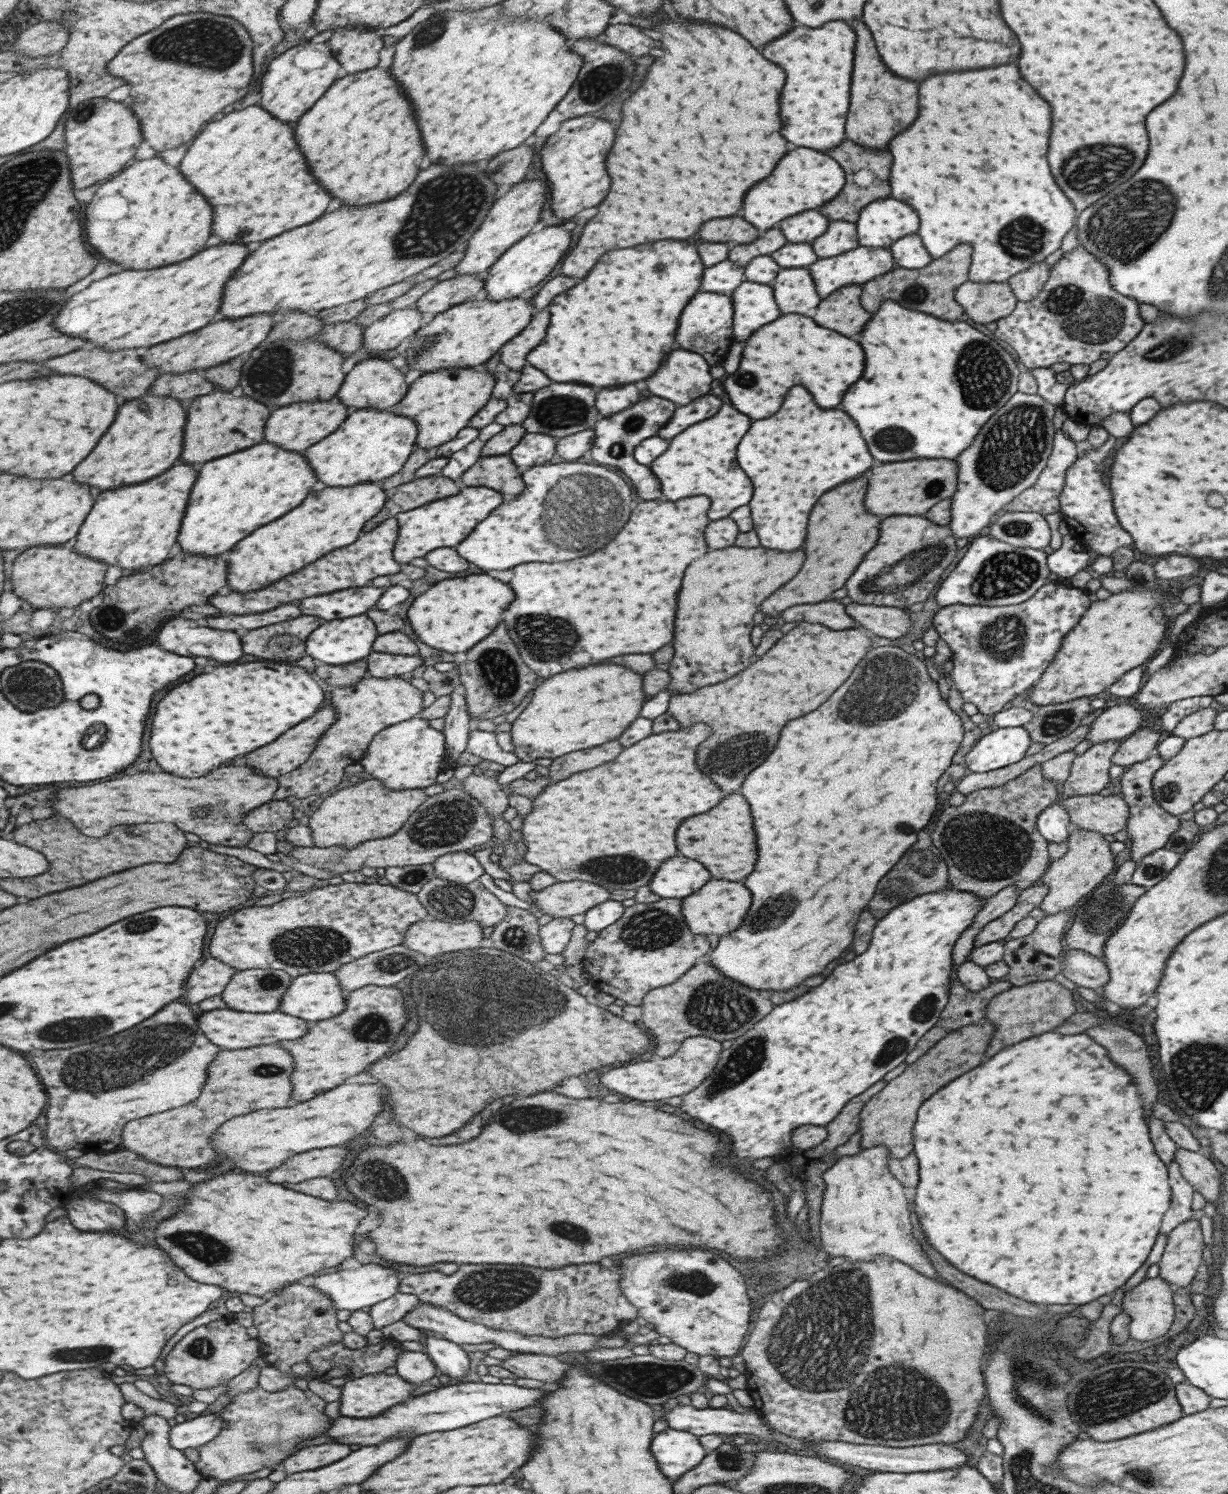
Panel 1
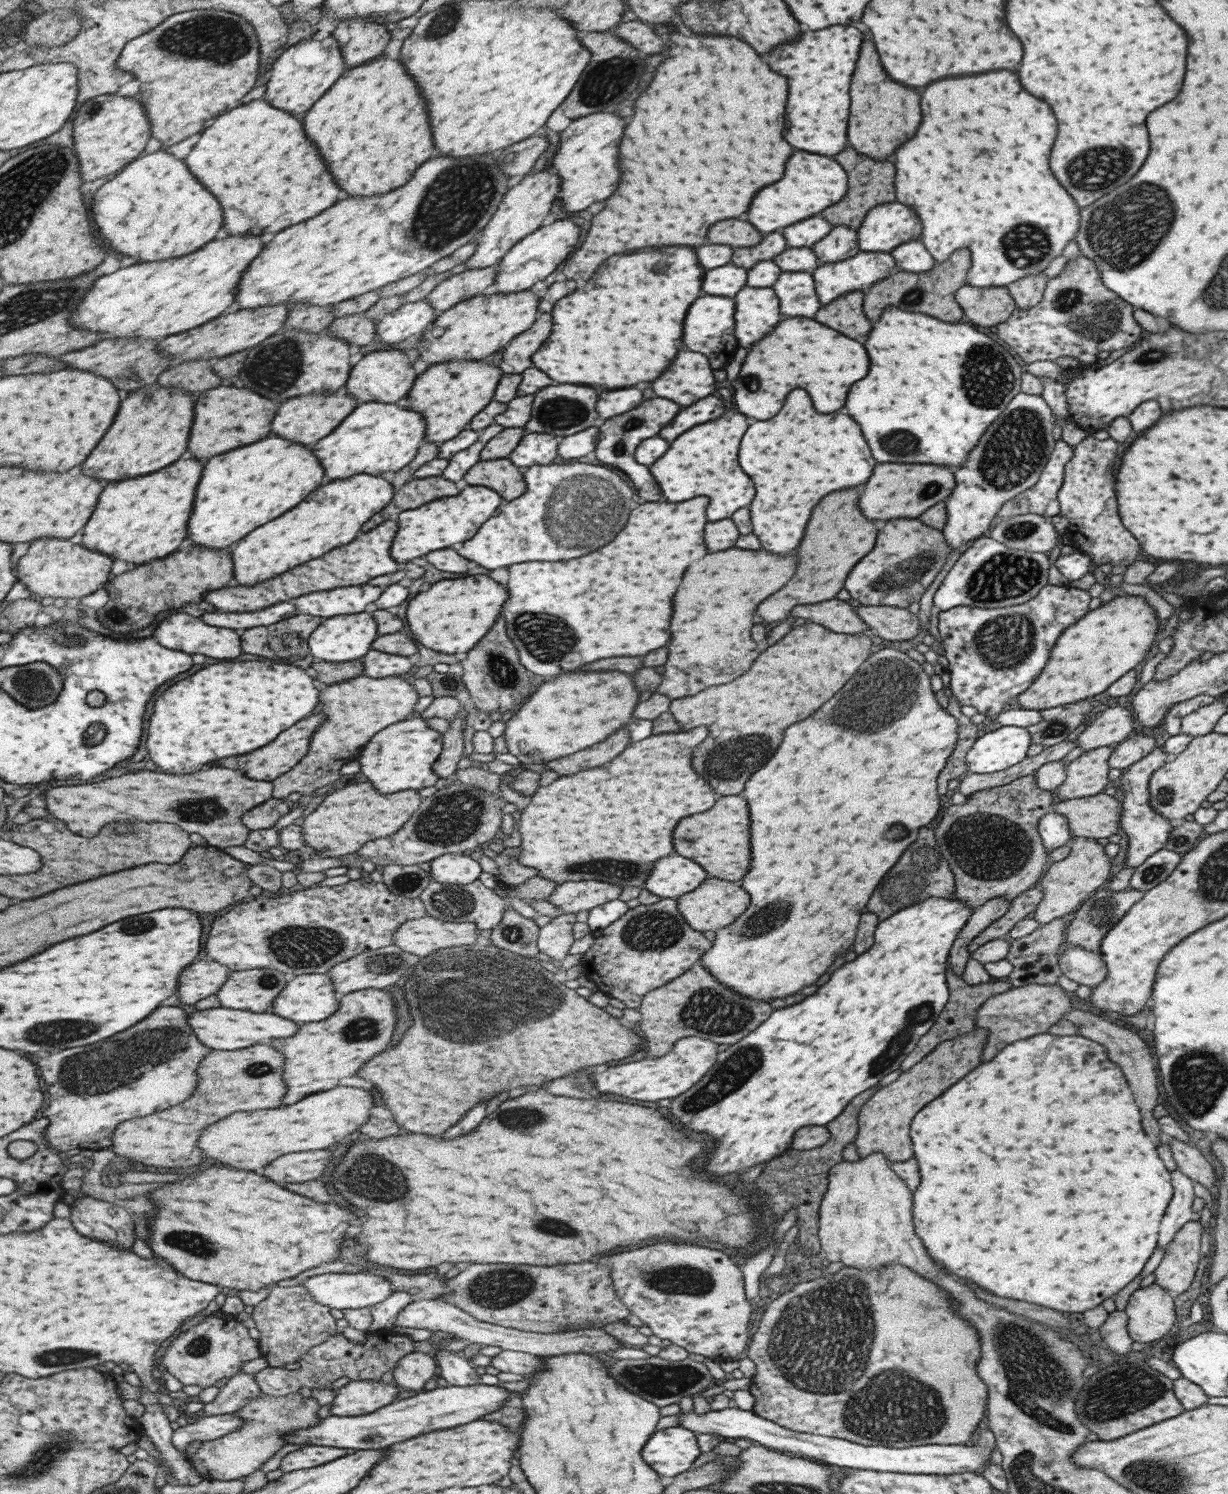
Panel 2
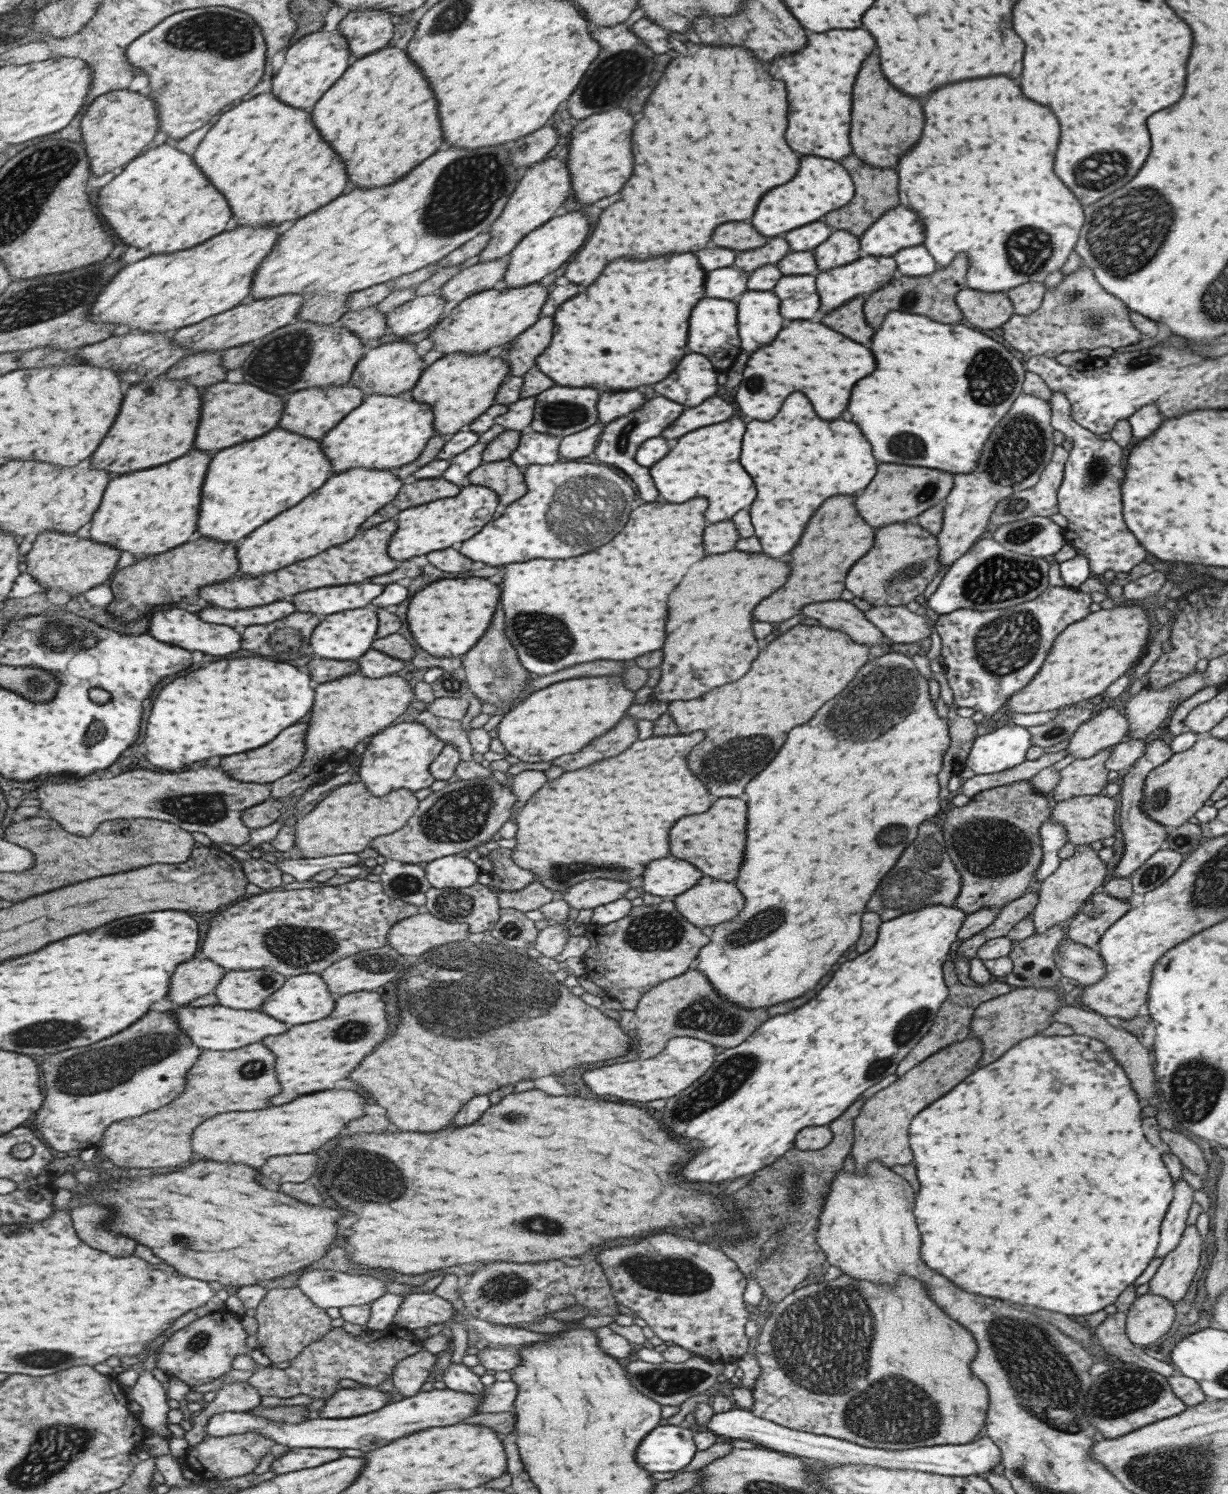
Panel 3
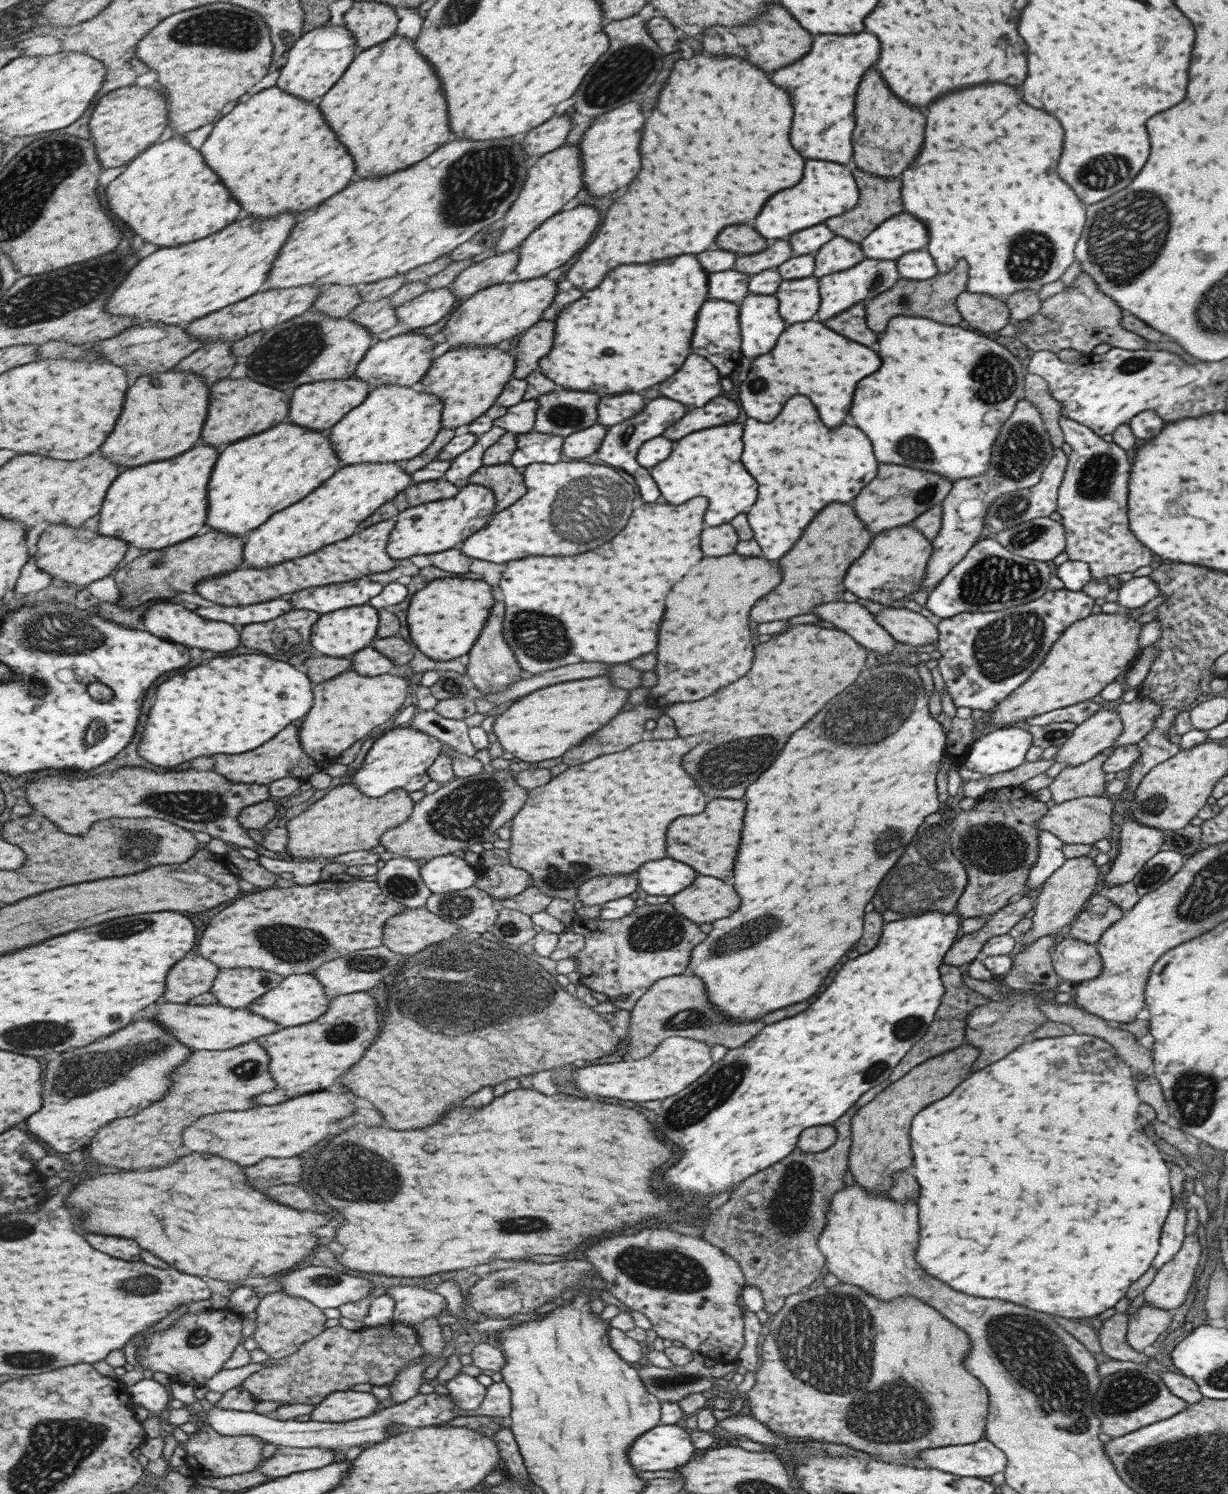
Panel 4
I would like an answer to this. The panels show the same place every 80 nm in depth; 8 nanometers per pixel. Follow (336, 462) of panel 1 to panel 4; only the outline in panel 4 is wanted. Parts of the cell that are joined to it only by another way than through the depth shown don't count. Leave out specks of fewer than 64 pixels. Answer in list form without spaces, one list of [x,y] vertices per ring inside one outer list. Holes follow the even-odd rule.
[[[384,384],[328,431],[343,467],[359,463],[399,463],[417,457],[438,436],[442,402],[423,388]]]

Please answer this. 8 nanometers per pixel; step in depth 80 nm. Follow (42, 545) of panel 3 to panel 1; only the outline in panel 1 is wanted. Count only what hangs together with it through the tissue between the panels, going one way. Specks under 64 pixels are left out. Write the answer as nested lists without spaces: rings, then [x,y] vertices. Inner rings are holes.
[[[45,545],[34,546],[22,551],[13,562],[12,590],[19,598],[26,602],[26,607],[44,609],[78,608],[85,600],[91,600],[101,595],[105,588],[105,576],[109,570],[109,564],[101,562],[97,558],[89,558],[81,551],[75,551],[63,547]]]

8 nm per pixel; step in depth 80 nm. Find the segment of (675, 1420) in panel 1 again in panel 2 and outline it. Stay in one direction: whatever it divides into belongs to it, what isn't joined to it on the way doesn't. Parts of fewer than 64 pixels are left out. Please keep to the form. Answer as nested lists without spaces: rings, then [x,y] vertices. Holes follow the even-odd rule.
[[[731,1405],[725,1410],[705,1412],[705,1414],[679,1413],[679,1427],[697,1434],[713,1434],[725,1438],[744,1438],[758,1442],[767,1449],[779,1452],[800,1454],[802,1458],[826,1465],[845,1467],[847,1469],[873,1470],[876,1472],[891,1472],[900,1474],[963,1474],[983,1470],[985,1462],[989,1461],[991,1449],[994,1448],[993,1434],[982,1430],[973,1446],[966,1445],[921,1445],[907,1448],[889,1448],[882,1446],[864,1446],[843,1439],[833,1439],[825,1436],[795,1433],[777,1426],[773,1422],[755,1416],[752,1411],[739,1410]]]

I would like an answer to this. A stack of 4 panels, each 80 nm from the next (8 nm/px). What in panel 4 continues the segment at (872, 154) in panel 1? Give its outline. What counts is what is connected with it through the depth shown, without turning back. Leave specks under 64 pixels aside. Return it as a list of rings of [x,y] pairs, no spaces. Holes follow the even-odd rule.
[[[853,164],[853,166],[847,166],[847,168],[851,171],[855,184],[857,185],[857,202],[848,211],[831,218],[826,218],[827,220],[824,220],[824,224],[829,227],[829,230],[831,230],[835,236],[842,236],[859,245],[867,234],[880,222],[891,218],[898,212],[903,212],[903,205],[901,204],[901,200],[899,200],[901,182],[899,182],[899,178],[873,176],[857,168],[855,164]]]

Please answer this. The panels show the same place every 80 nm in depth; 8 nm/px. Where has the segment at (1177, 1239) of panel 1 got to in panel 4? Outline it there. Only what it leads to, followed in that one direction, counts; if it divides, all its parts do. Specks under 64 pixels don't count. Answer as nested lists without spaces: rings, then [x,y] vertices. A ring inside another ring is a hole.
[[[1186,1234],[1175,1256],[1156,1270],[1150,1284],[1142,1292],[1144,1302],[1170,1313],[1181,1306],[1193,1282],[1199,1254],[1197,1235]]]

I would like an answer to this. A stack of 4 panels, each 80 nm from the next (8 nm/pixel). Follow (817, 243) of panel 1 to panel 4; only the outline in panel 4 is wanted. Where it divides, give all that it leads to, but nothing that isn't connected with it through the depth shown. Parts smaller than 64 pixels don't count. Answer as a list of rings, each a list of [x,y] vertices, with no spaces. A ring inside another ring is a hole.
[[[835,236],[814,252],[812,276],[816,279],[826,274],[846,269],[864,258],[860,245],[842,236]]]

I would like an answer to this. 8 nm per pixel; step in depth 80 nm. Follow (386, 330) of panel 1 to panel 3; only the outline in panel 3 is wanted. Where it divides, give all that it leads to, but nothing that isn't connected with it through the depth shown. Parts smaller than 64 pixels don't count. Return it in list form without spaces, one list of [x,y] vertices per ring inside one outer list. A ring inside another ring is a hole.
[[[438,293],[415,296],[385,314],[387,333],[392,336],[409,336],[430,328],[442,316],[445,301]]]

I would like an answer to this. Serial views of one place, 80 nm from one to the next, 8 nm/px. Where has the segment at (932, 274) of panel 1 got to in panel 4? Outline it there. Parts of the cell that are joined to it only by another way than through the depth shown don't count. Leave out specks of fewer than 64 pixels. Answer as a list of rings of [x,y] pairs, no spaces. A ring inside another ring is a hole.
[[[959,259],[955,262],[955,266],[951,267],[951,270],[944,273],[937,272],[931,278],[925,280],[897,279],[892,284],[892,288],[888,288],[885,292],[866,300],[864,310],[867,328],[873,330],[873,332],[881,332],[881,330],[885,330],[887,320],[891,316],[899,316],[899,314],[923,316],[923,318],[931,318],[935,322],[943,322],[943,324],[949,324],[949,326],[961,322],[962,318],[955,310],[956,296],[966,290],[968,269],[969,266]]]

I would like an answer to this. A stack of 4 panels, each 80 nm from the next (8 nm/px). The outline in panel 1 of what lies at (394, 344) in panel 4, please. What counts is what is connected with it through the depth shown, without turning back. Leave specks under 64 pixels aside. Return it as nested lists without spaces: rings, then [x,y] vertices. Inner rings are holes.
[[[370,357],[357,363],[347,374],[342,389],[338,392],[341,398],[352,411],[363,408],[376,408],[377,410],[389,410],[396,405],[408,389],[403,381],[404,374],[399,373],[389,360]]]

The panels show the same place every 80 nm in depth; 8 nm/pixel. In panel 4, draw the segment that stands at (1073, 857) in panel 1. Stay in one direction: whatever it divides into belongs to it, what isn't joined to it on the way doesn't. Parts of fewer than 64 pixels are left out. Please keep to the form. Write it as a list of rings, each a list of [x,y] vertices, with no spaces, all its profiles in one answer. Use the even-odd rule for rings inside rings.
[[[1089,856],[1065,859],[1063,864],[1043,881],[1039,890],[1034,894],[1031,929],[1020,937],[1018,947],[1031,946],[1039,938],[1055,935],[1061,928],[1071,924],[1082,909],[1084,902],[1093,894],[1099,879],[1098,867],[1093,865],[1093,859]]]

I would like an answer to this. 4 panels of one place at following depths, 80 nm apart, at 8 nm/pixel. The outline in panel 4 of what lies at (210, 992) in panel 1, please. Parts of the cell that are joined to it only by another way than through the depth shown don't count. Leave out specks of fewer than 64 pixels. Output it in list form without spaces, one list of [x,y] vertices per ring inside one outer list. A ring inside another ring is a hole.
[[[201,956],[183,958],[183,962],[179,962],[175,970],[171,970],[171,978],[167,980],[165,1000],[187,1004],[195,996],[209,992],[217,976],[219,976],[219,966],[215,966],[211,960]]]

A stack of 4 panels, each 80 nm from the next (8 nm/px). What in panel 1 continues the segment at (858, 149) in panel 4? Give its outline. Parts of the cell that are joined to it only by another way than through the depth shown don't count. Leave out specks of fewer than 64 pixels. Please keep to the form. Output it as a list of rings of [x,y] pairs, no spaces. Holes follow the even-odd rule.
[[[851,20],[851,30],[855,32],[853,50],[853,70],[851,70],[851,100],[847,116],[845,138],[864,149],[881,150],[885,144],[905,130],[917,116],[917,82],[893,76],[879,60],[871,34],[859,20]]]

